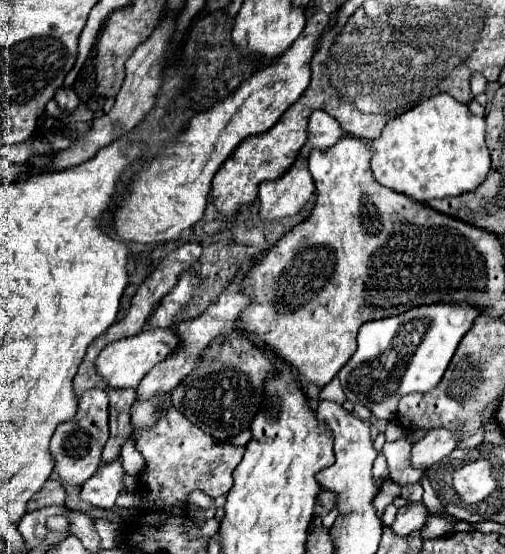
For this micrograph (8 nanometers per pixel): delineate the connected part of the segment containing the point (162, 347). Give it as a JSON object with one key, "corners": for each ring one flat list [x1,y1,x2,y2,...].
{"corners":[[143,329,133,337,109,343,95,359,97,375,107,381,107,389,137,389,139,381,177,347,177,337,171,329]]}

